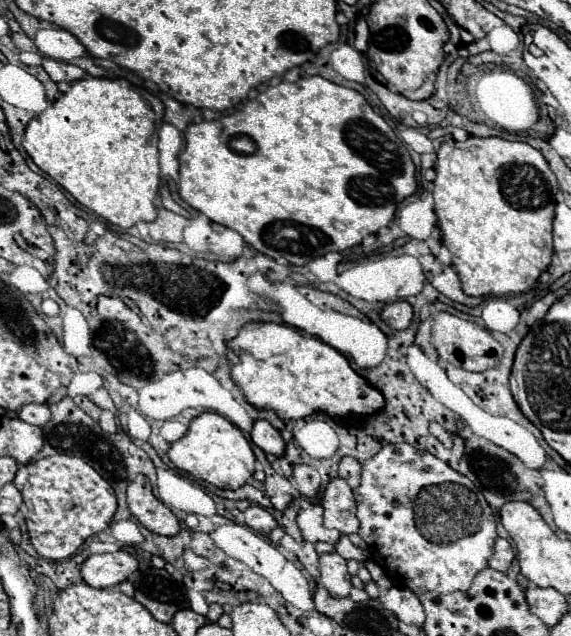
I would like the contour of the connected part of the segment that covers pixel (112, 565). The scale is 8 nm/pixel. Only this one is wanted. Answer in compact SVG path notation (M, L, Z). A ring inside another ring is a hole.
M120 548L112 554L88 556L82 564L82 578L94 588L110 588L128 580L128 576L136 570L138 560Z

